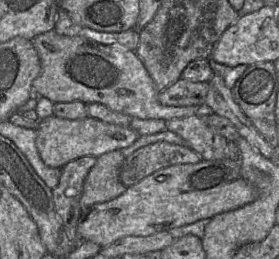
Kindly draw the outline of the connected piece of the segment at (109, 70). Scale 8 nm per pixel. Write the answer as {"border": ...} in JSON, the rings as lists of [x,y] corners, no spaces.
{"border":[[[54,30],[32,39],[41,63],[41,72],[32,83],[32,90],[53,103],[80,101],[85,104],[100,103],[131,118],[161,119],[164,121],[210,113],[204,106],[165,106],[158,101],[159,91],[135,51],[122,50],[79,37],[63,36]]]}

